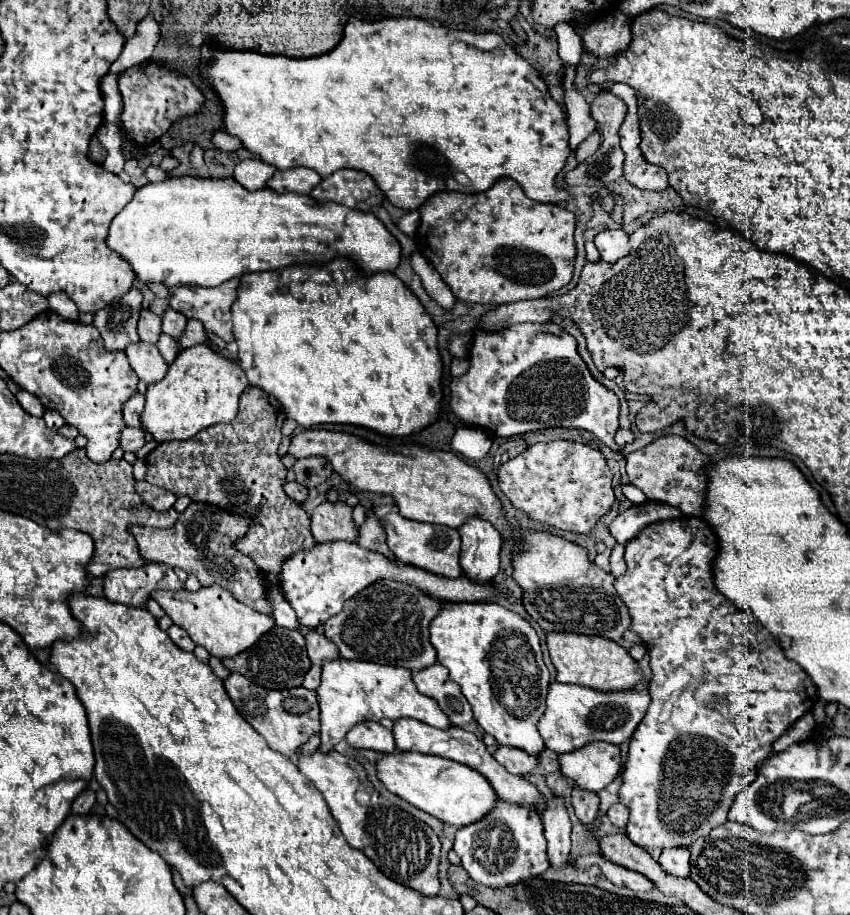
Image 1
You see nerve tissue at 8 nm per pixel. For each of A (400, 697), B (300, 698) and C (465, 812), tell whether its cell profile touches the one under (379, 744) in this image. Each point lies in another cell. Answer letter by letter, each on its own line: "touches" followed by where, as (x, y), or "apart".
A: touches (359, 722)
B: apart
C: touches (387, 752)

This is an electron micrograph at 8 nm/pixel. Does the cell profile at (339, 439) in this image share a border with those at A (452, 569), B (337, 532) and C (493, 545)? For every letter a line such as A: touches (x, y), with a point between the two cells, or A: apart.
A: touches (423, 521)
B: apart
C: touches (484, 520)

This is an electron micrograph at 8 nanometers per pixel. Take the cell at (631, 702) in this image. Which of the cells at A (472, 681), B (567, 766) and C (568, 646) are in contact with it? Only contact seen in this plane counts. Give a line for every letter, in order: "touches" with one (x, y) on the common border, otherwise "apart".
A: touches (541, 716)
B: touches (588, 743)
C: touches (595, 688)

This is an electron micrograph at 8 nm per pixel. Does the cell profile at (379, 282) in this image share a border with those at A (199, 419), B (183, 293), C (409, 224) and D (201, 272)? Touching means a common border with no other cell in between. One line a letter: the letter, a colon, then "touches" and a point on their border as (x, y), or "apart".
A: touches (244, 373)
B: touches (231, 308)
C: apart
D: touches (321, 263)

